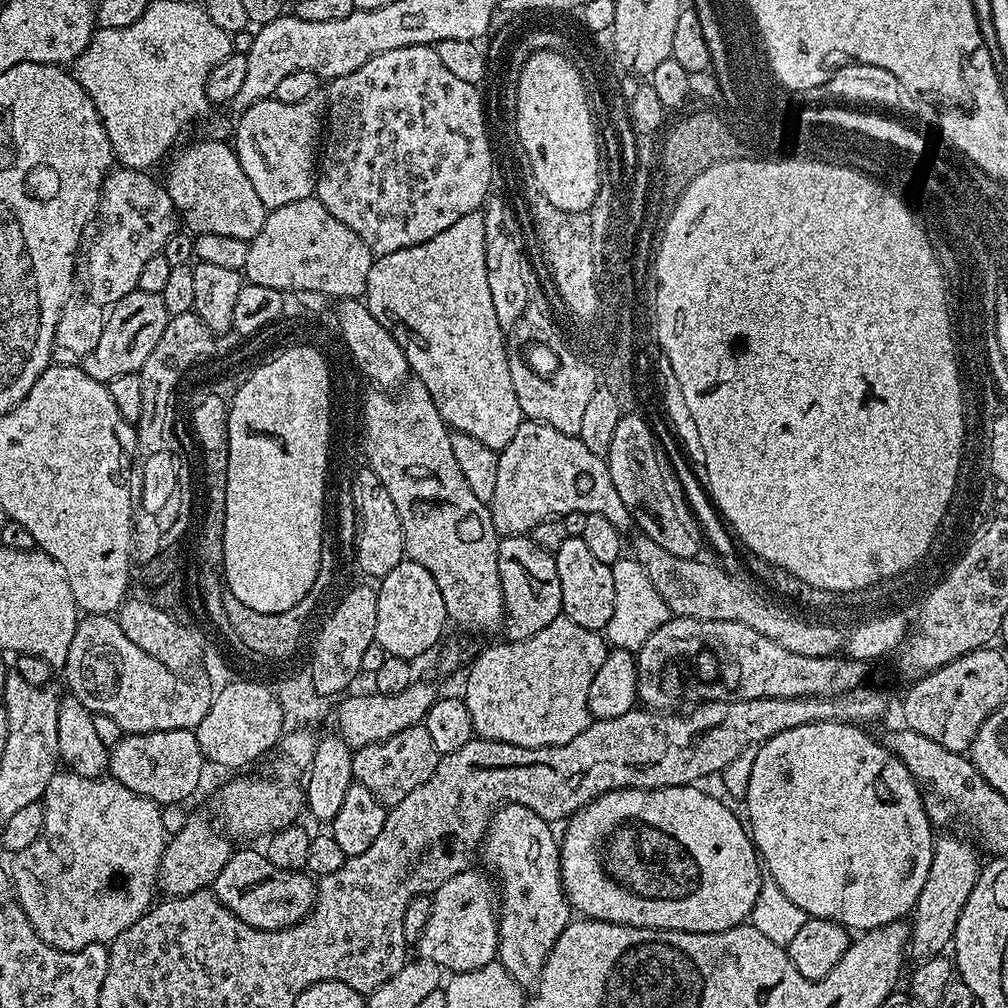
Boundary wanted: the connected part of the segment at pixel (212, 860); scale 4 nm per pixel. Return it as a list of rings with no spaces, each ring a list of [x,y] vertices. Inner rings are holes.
[[[200,812],[177,830],[173,840],[171,837],[165,843],[158,870],[158,888],[161,893],[175,898],[211,889],[234,851],[233,841],[217,825],[216,828],[208,821],[207,814]]]

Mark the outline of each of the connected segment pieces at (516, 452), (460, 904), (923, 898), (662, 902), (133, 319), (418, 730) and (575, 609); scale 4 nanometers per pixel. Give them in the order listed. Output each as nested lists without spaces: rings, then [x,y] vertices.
[[[525,419],[514,438],[498,452],[498,479],[491,502],[492,521],[501,537],[531,533],[538,522],[571,512],[605,515],[619,530],[633,527],[632,515],[610,478],[605,457],[586,450],[579,436],[562,434],[554,426]]]
[[[476,871],[454,874],[454,878],[442,882],[442,886],[431,893],[430,922],[426,922],[426,930],[422,930],[420,939],[414,945],[415,951],[420,951],[417,952],[419,959],[434,962],[442,970],[448,971],[449,968],[452,974],[482,970],[482,966],[497,959],[500,941],[498,892],[483,871]]]
[[[944,836],[935,841],[930,874],[926,874],[922,894],[918,894],[918,902],[910,913],[910,956],[913,961],[939,956],[951,945],[958,926],[958,914],[962,914],[962,906],[966,906],[966,898],[970,898],[970,890],[974,890],[982,867],[982,860],[976,857],[977,849],[965,840]]]
[[[700,786],[623,788],[602,794],[574,813],[567,821],[568,829],[564,836],[562,832],[562,839],[559,841],[560,873],[564,879],[564,893],[568,896],[568,902],[581,917],[635,928],[659,928],[665,932],[725,932],[736,928],[751,917],[762,879],[762,861],[745,821],[741,817],[740,820],[718,797],[703,792]]]
[[[139,290],[126,294],[126,298],[111,305],[102,338],[98,338],[98,346],[83,356],[84,372],[90,374],[90,378],[107,385],[122,374],[139,372],[146,358],[150,358],[154,346],[158,346],[162,330],[166,330],[168,325],[168,318],[166,302],[162,302],[160,294],[146,294]]]
[[[418,723],[382,742],[355,749],[352,754],[352,778],[355,783],[366,786],[366,790],[370,790],[370,794],[374,794],[381,804],[391,806],[402,802],[410,790],[422,786],[422,782],[434,774],[441,755],[434,750],[434,741],[430,734],[426,734],[423,723]]]
[[[570,536],[554,553],[558,566],[558,582],[562,586],[562,612],[568,619],[586,626],[586,630],[600,632],[607,629],[610,614],[614,614],[614,574],[612,565],[598,562],[583,542],[582,536]]]

